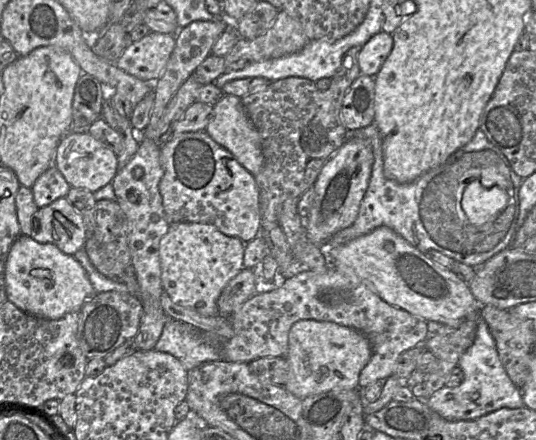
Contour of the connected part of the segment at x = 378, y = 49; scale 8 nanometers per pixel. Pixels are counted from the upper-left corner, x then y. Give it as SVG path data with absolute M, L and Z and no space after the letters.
M380 31L374 35L358 52L358 65L361 74L376 76L392 48L392 34Z

